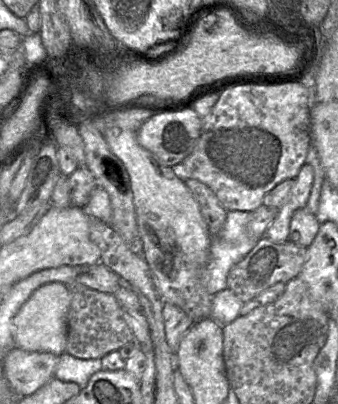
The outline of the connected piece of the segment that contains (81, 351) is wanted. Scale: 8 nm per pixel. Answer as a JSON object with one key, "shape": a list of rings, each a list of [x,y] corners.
{"shape":[[[76,282],[66,286],[71,295],[66,319],[66,353],[80,359],[101,359],[128,342],[134,341],[133,332],[114,294],[94,290]]]}

